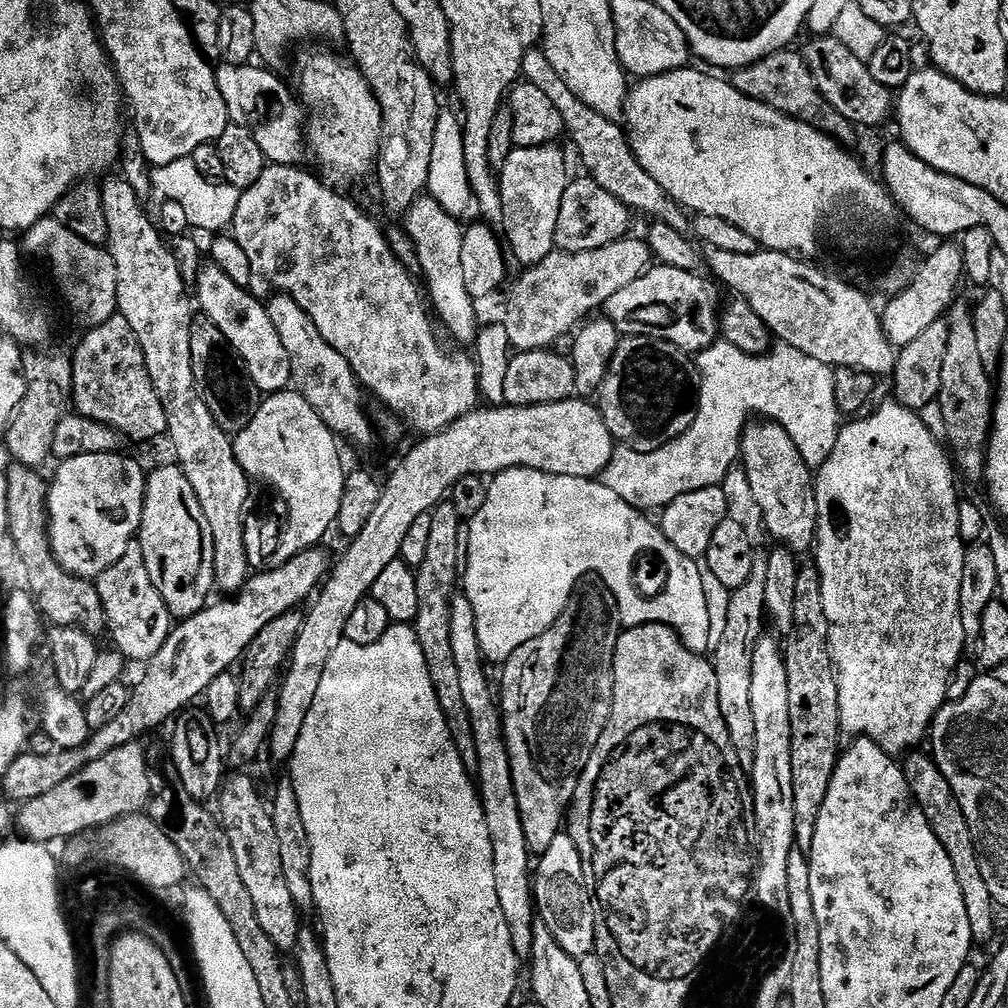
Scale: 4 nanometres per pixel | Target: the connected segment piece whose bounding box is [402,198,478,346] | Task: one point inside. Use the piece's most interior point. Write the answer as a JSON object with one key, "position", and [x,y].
{"position":[438,235]}

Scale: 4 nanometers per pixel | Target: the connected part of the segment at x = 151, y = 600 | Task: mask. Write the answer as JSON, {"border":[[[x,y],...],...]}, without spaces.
{"border":[[[132,543],[126,554],[122,554],[122,558],[114,562],[114,566],[96,577],[94,583],[108,619],[107,635],[112,635],[112,640],[116,643],[113,644],[115,651],[122,653],[129,661],[152,660],[172,633],[174,617],[166,602],[162,602],[162,594],[154,590],[154,582],[150,582],[150,570],[146,570],[139,543]]]}

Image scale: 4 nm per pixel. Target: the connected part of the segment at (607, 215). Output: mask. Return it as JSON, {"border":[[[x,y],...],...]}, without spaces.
{"border":[[[573,179],[566,194],[562,194],[562,210],[558,210],[556,248],[562,252],[585,252],[610,246],[610,242],[623,240],[629,235],[632,217],[630,209],[594,179]]]}

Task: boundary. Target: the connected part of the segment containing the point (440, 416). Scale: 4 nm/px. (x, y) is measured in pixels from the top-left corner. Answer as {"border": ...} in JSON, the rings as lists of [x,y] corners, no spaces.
{"border":[[[273,164],[264,169],[261,177],[252,186],[241,191],[240,201],[230,225],[230,235],[233,240],[238,242],[238,246],[242,246],[242,250],[246,250],[246,258],[250,258],[250,270],[253,277],[259,283],[261,280],[262,283],[276,288],[272,290],[277,293],[294,298],[294,302],[298,302],[298,306],[302,306],[302,310],[306,310],[306,314],[310,314],[310,322],[314,322],[314,326],[318,326],[318,334],[322,334],[322,338],[326,338],[326,342],[330,342],[330,346],[334,346],[334,350],[338,350],[338,354],[342,354],[342,358],[346,358],[346,362],[350,362],[352,372],[361,385],[367,391],[369,388],[388,407],[387,411],[399,417],[407,427],[409,424],[414,431],[420,432],[419,434],[441,432],[454,422],[458,422],[466,414],[477,411],[482,397],[480,395],[480,379],[476,376],[475,359],[471,355],[463,356],[460,352],[447,352],[440,345],[440,340],[436,337],[437,325],[434,323],[433,313],[426,303],[425,293],[419,283],[416,285],[412,281],[413,273],[409,268],[395,256],[385,229],[380,229],[354,201],[339,196],[334,189],[327,188],[318,177],[311,176],[310,173],[303,172],[303,170],[304,168],[300,166],[288,167]]]}

